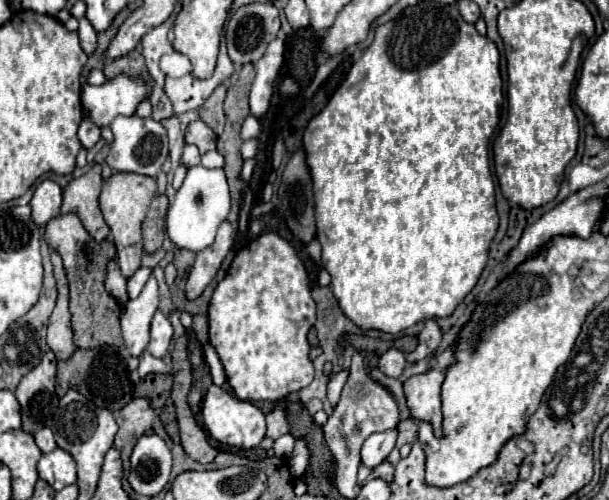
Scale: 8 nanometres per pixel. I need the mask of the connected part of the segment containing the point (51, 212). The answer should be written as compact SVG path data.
M44 179L30 201L32 205L32 219L38 225L46 225L50 219L60 215L60 205L62 205L62 187L54 183L52 179Z

